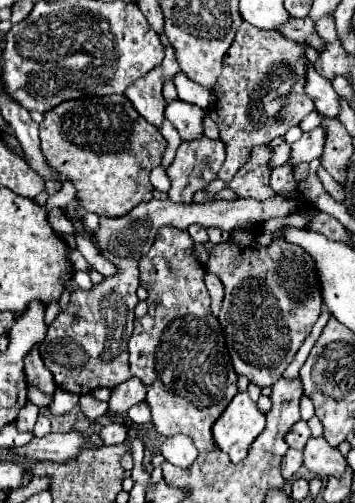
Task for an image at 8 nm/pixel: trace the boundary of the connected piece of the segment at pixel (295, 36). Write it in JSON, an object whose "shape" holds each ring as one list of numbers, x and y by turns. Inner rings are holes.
{"shape":[[292,18,290,24,284,24,282,28,278,28,280,34,284,34,286,38,292,38,292,40,308,40,310,46,314,46,316,50,322,50,324,48,324,42,320,40,318,32,314,30,314,22,310,18]]}

